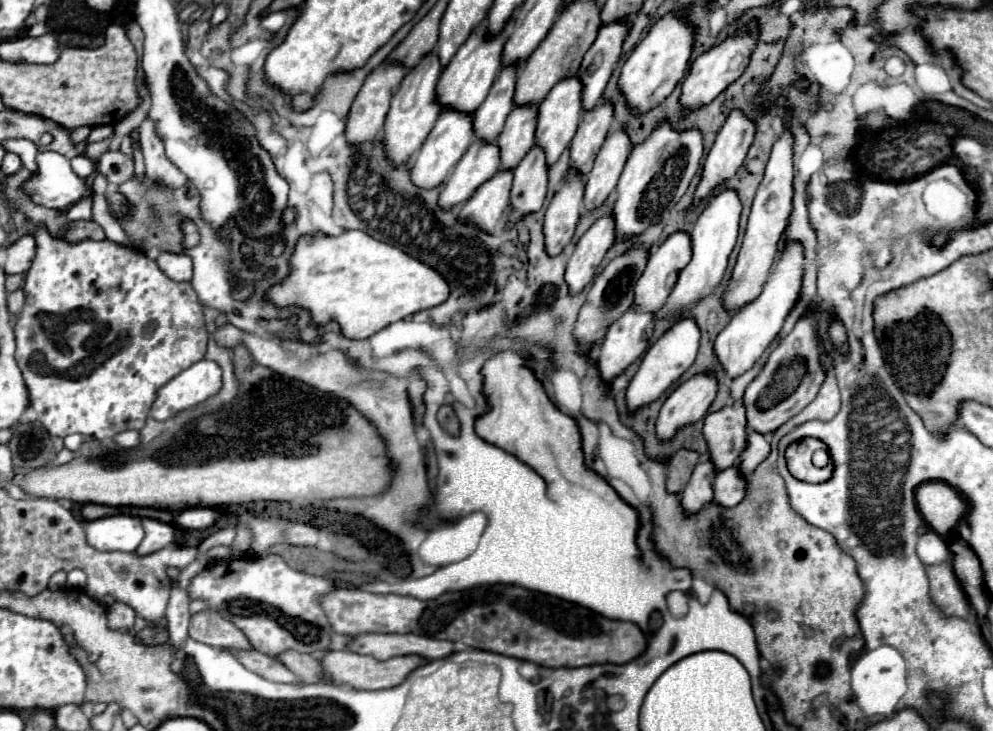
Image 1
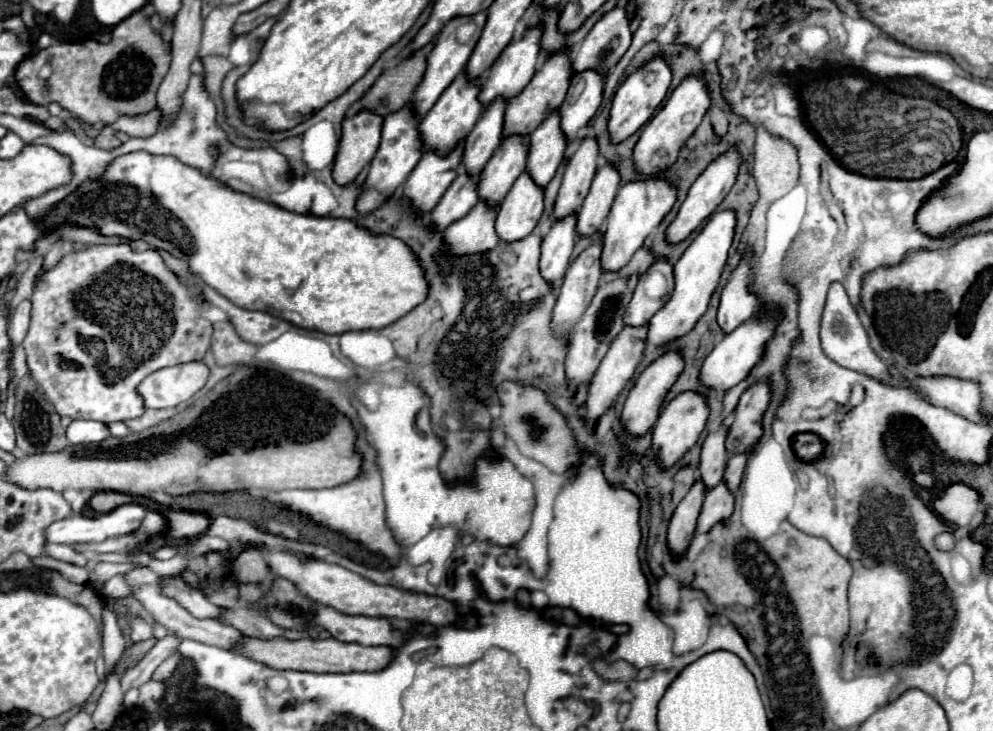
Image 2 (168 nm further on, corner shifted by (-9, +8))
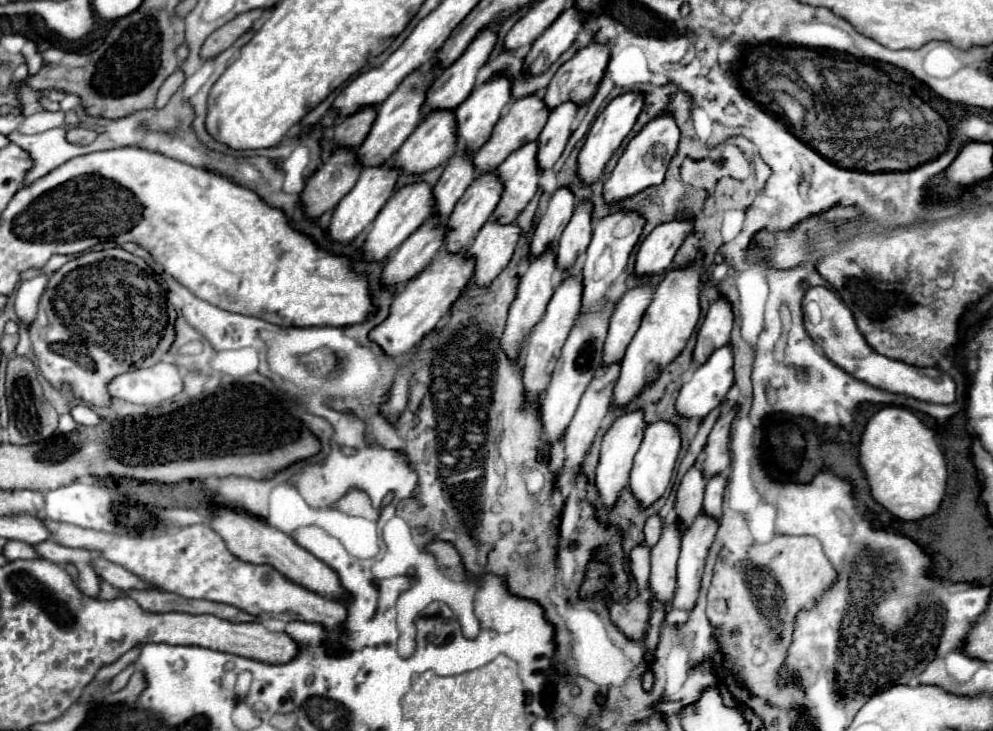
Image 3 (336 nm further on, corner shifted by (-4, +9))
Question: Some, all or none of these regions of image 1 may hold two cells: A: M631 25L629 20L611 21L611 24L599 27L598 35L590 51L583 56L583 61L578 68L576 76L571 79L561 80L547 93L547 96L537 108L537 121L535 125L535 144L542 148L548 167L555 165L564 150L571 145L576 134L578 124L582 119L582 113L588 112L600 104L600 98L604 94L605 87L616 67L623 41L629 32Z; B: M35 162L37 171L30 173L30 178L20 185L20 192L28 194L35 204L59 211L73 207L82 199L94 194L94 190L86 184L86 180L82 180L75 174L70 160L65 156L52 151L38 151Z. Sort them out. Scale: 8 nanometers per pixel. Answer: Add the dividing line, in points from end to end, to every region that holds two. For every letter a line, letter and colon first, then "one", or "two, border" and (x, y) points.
A: two, border (576, 74), (582, 86), (580, 90), (582, 112)
B: one

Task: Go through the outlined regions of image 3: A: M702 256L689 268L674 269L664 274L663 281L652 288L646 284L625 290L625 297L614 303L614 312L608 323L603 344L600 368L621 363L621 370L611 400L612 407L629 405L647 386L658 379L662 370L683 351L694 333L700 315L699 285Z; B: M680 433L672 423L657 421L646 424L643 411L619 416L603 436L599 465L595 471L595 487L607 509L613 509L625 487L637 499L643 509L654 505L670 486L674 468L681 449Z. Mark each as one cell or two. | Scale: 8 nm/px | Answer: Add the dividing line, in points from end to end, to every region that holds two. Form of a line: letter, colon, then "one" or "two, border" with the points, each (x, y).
A: two, border (654, 288), (650, 302), (644, 310), (638, 327), (626, 346), (620, 361)
B: two, border (646, 424), (642, 439), (632, 459), (629, 485)

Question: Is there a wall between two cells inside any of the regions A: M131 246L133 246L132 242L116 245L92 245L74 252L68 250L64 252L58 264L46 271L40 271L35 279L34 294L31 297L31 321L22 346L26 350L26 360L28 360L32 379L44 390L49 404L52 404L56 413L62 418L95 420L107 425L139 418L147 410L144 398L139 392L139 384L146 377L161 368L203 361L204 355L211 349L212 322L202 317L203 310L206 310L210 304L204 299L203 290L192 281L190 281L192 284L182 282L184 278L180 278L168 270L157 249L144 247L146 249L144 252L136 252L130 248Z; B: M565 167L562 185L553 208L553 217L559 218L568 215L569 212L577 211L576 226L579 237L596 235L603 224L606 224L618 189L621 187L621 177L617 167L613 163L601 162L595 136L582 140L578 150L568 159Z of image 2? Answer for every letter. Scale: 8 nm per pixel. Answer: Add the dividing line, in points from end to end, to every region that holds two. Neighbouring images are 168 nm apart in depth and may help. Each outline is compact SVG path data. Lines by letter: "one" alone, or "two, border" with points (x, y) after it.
A: one
B: two, border (600, 161), (587, 194), (578, 210)

